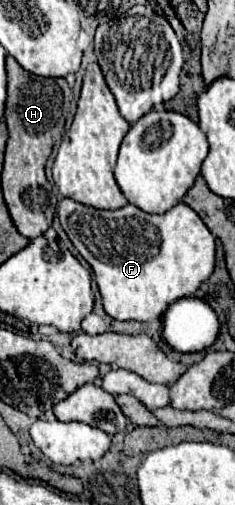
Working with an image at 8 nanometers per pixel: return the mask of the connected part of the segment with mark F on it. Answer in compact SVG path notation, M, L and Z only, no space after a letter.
M63 198L59 218L77 252L93 268L103 308L113 320L149 322L163 316L175 300L193 296L215 268L215 236L203 224L199 214L185 202L179 202L165 214L147 214L133 204L127 204L119 210L97 210L71 198Z

